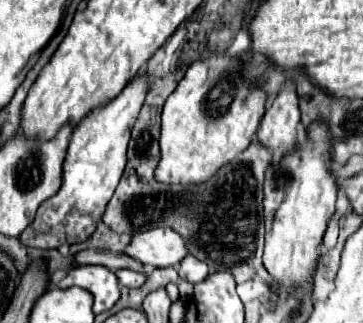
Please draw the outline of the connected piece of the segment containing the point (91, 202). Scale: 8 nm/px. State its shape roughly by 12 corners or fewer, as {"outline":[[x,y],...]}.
{"outline":[[139,74],[73,130],[63,184],[21,232],[53,250],[91,238],[145,100]]}

